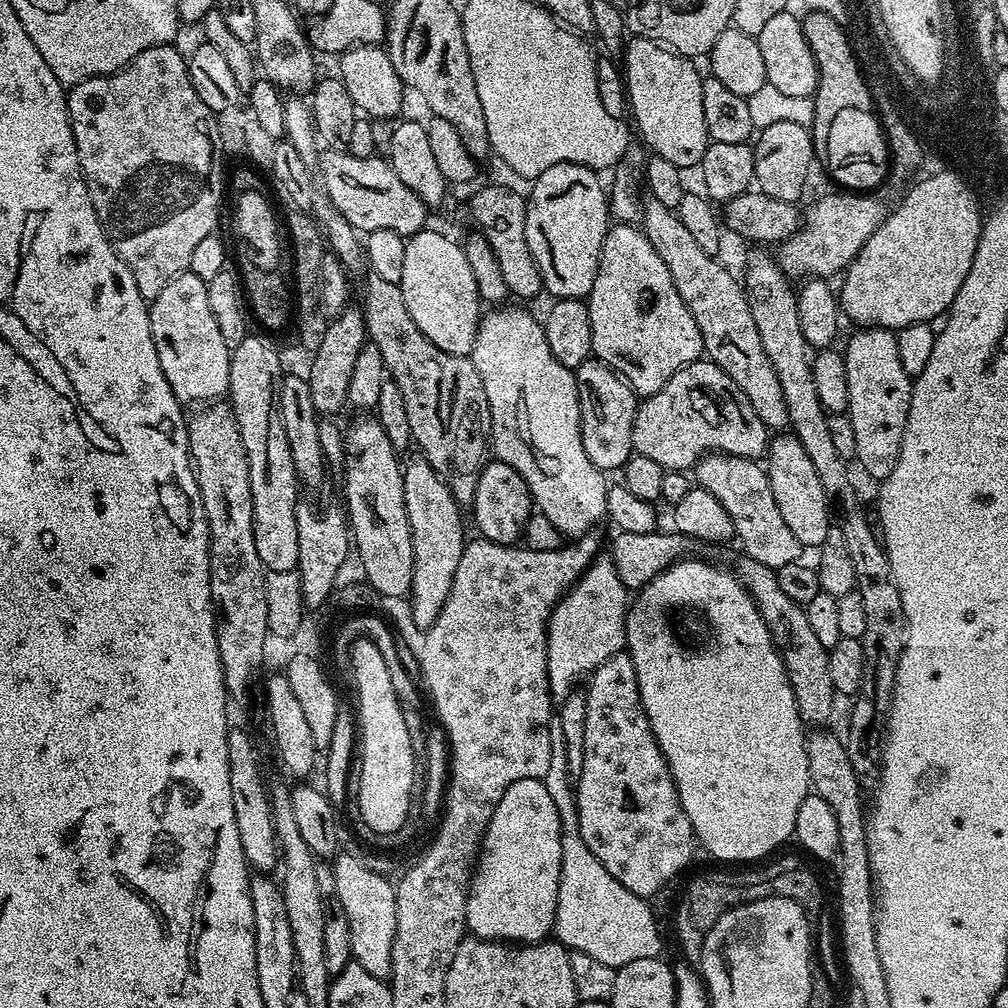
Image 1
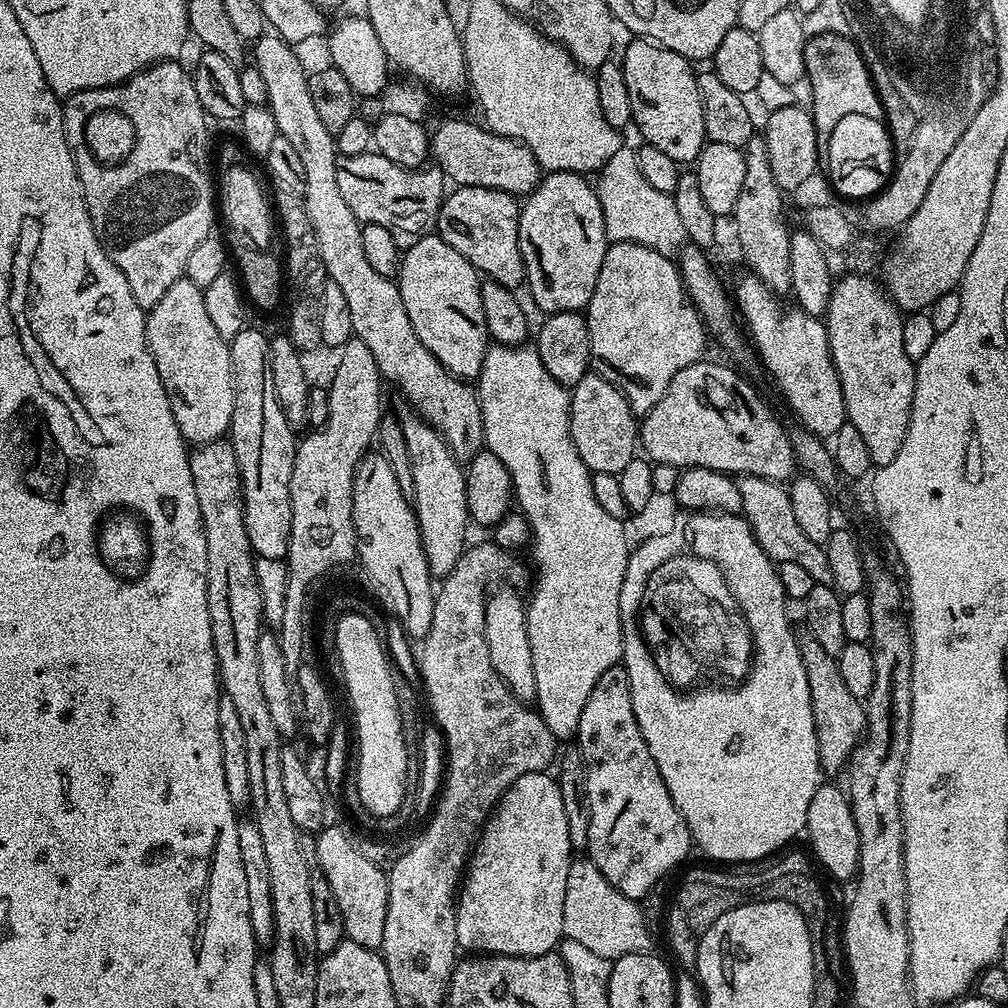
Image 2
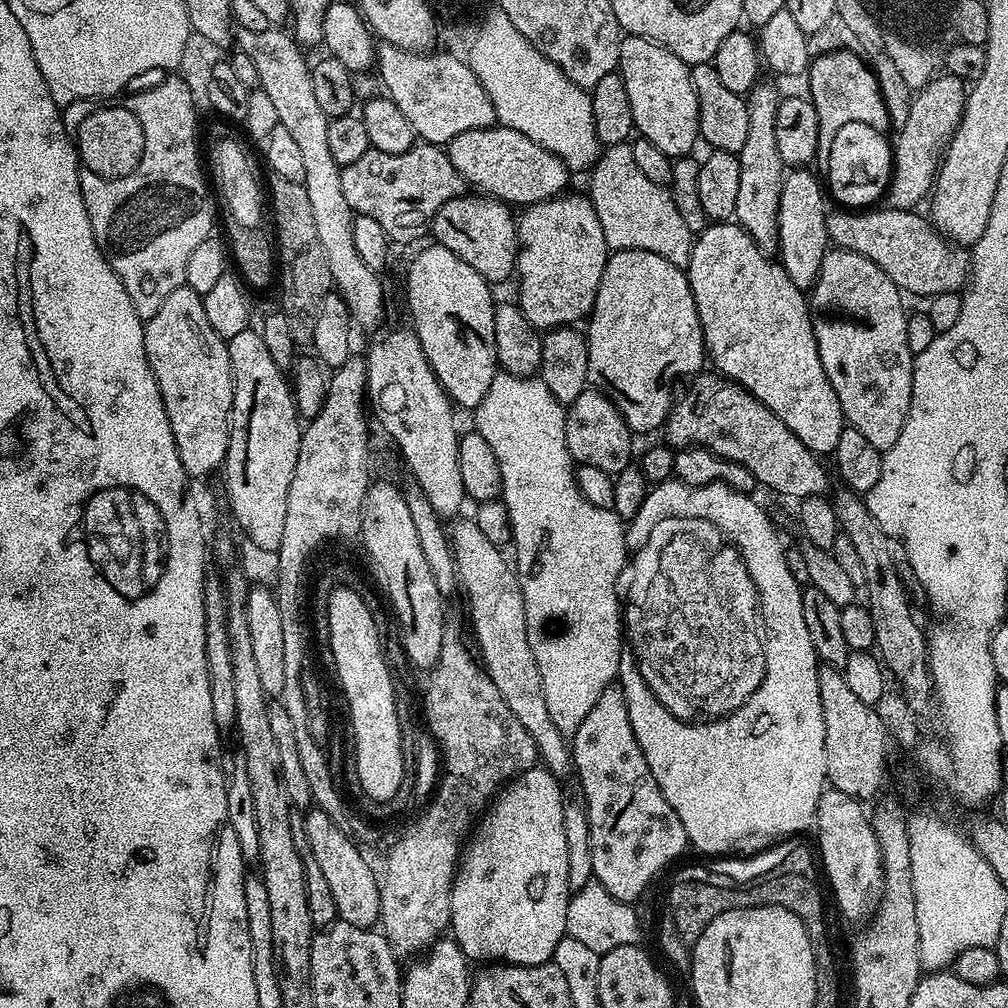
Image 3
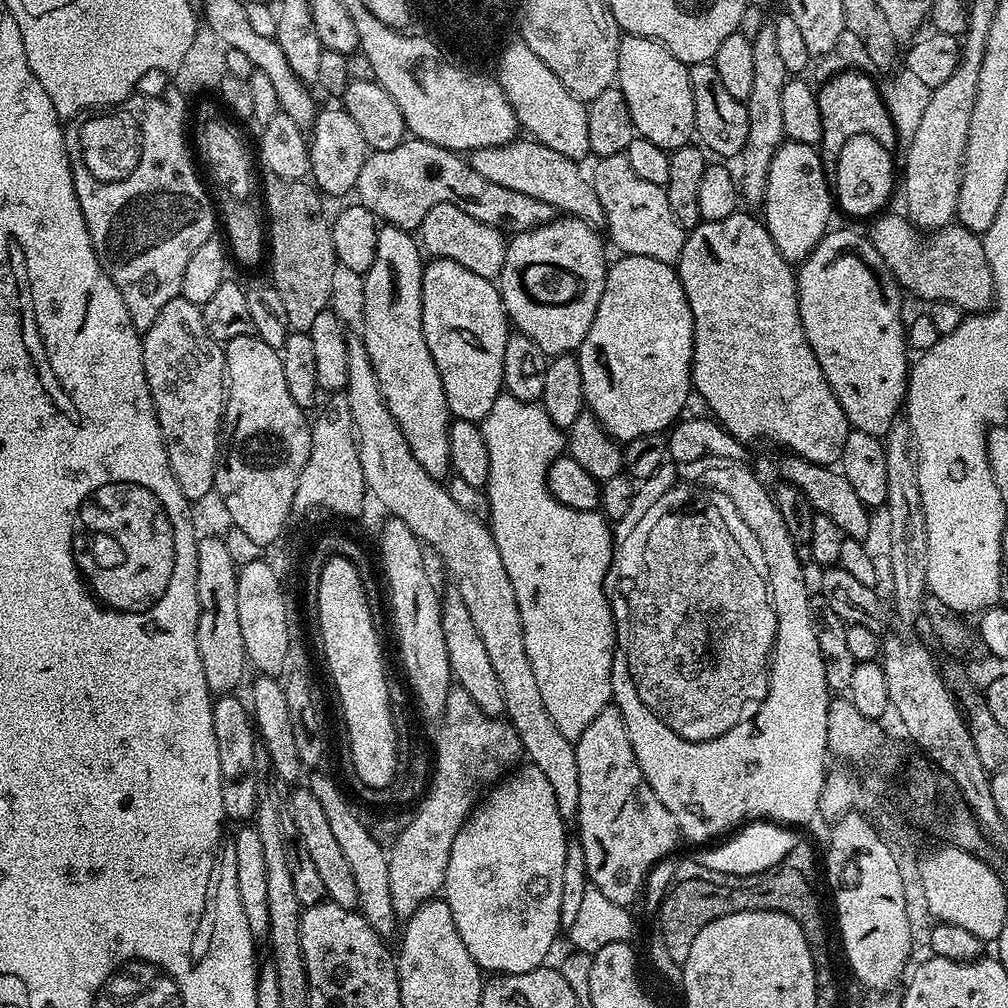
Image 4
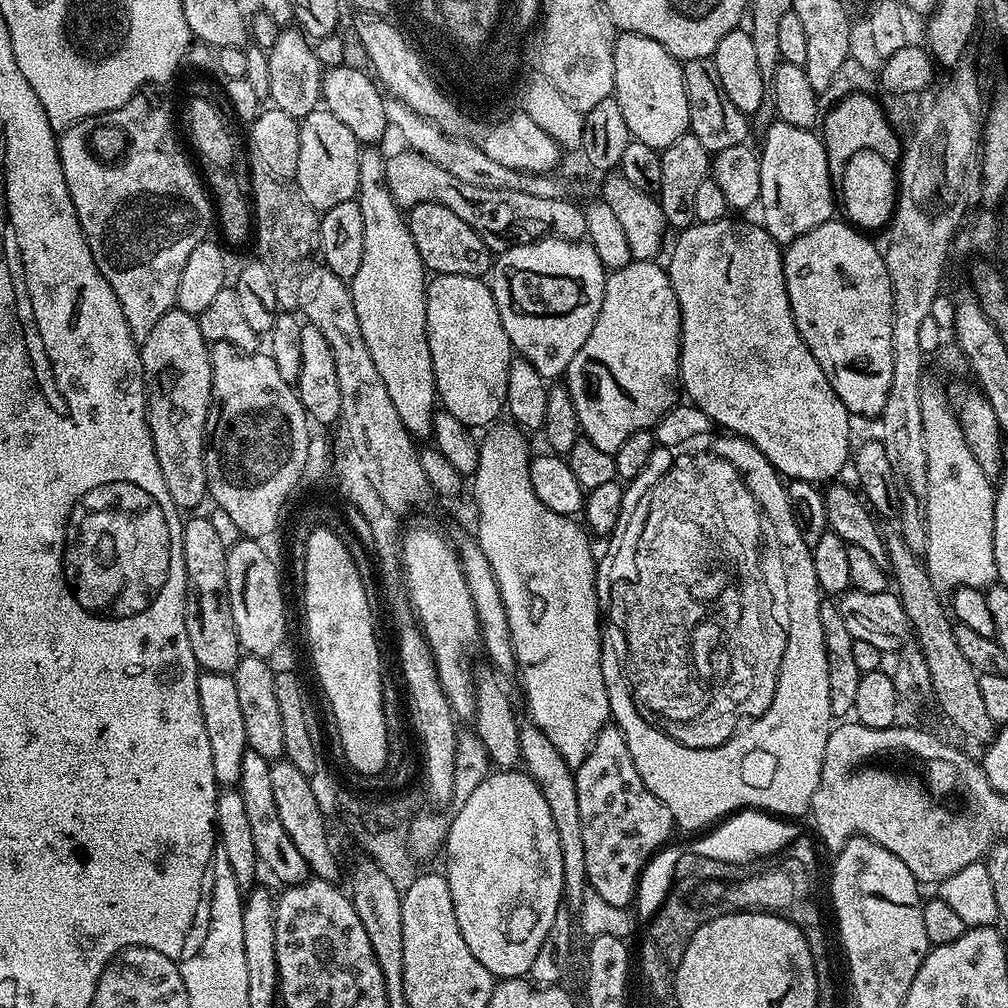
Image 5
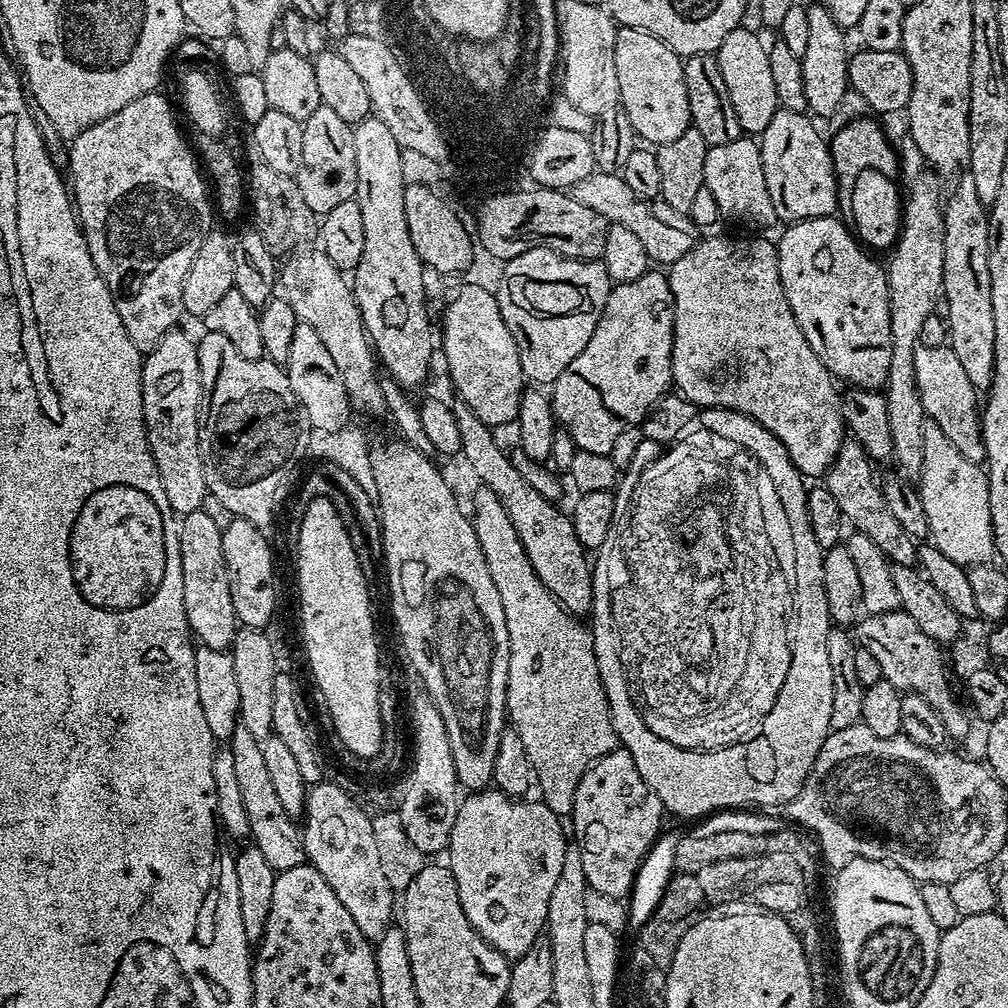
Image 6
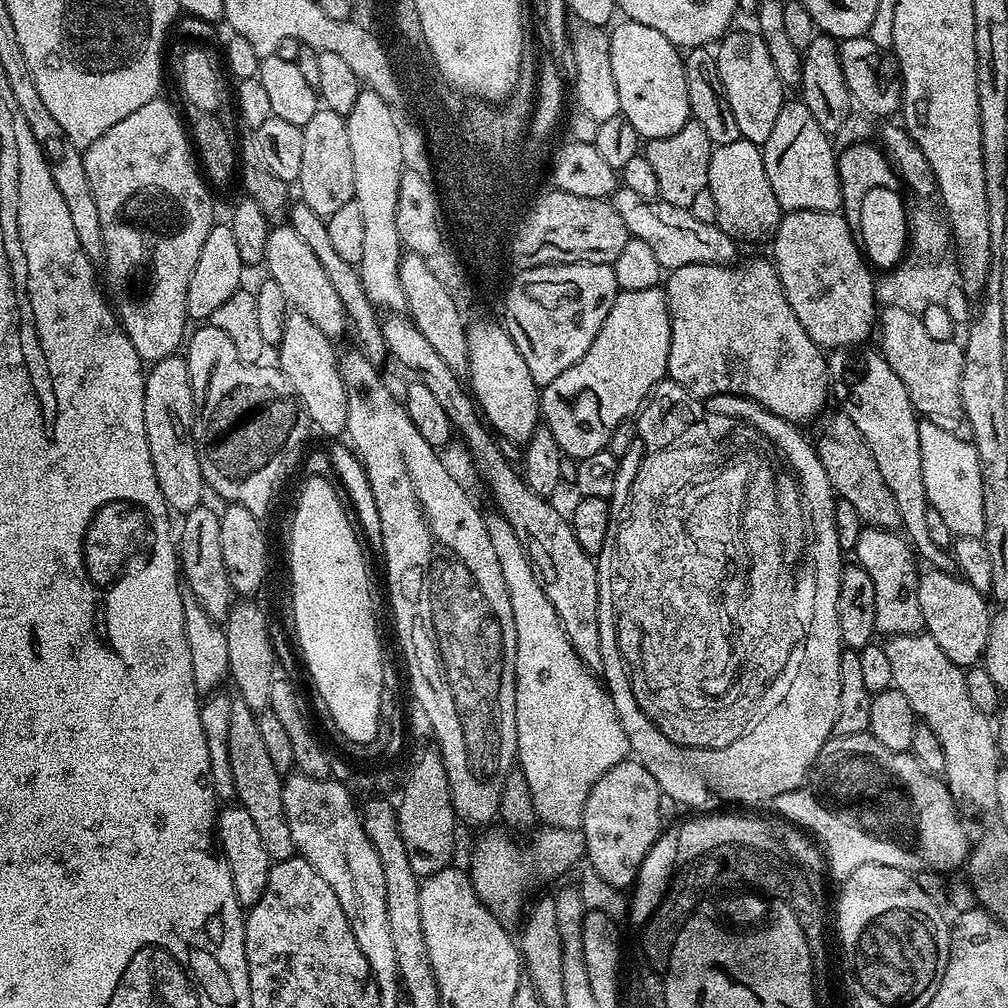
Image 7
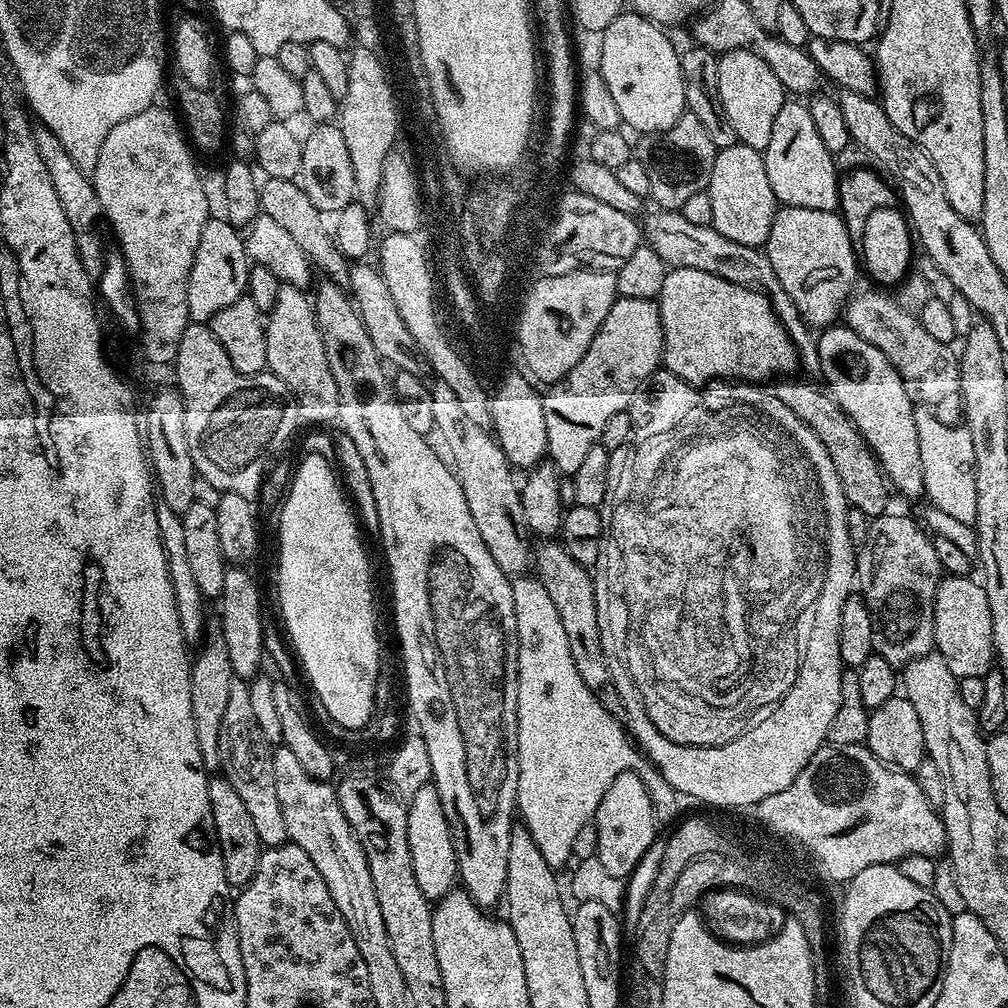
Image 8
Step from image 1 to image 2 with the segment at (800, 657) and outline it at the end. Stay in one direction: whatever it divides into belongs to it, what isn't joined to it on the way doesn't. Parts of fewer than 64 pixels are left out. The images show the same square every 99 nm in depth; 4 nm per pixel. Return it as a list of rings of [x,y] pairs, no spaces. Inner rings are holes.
[[[801,635],[799,641],[802,666],[806,666],[806,682],[810,682],[810,706],[814,710],[820,767],[825,773],[836,772],[839,768],[841,771],[864,735],[864,705],[850,694],[842,670],[838,670],[836,657],[828,656],[812,636]]]

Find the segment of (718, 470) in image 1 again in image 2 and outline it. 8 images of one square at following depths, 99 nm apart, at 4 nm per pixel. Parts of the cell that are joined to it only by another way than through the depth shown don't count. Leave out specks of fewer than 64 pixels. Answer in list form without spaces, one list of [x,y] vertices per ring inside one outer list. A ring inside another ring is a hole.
[[[757,476],[739,477],[738,483],[744,507],[742,515],[751,526],[758,546],[762,546],[764,553],[777,565],[794,562],[803,566],[817,584],[832,584],[830,562],[821,544],[810,542],[810,538],[806,538],[806,533],[802,531],[802,526],[798,526],[798,518],[794,518],[794,506],[788,497],[788,488],[783,483]]]

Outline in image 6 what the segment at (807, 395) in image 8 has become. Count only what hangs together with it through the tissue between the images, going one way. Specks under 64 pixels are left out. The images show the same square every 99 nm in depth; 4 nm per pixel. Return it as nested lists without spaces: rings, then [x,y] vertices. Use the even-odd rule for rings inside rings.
[[[855,438],[845,439],[834,462],[828,467],[826,487],[838,501],[838,510],[842,510],[845,521],[855,531],[866,534],[866,538],[870,538],[870,542],[879,546],[892,564],[913,566],[918,560],[917,541],[913,540],[910,534],[906,534],[906,530],[902,530],[898,518],[894,518],[890,506],[886,506],[881,481],[879,479],[876,481],[876,472],[872,467],[874,467],[873,461],[863,444]]]

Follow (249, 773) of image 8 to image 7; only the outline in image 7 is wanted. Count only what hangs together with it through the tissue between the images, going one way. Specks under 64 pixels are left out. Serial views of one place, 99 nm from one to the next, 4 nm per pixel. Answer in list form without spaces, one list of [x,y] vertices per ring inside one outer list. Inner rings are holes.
[[[239,698],[233,699],[230,706],[230,774],[234,778],[235,799],[250,814],[262,847],[273,862],[289,860],[297,855],[294,838],[290,838],[290,822],[286,822],[286,810],[282,802],[284,780],[282,773],[270,762],[266,754],[266,745],[262,743],[262,734],[258,730],[257,713],[246,706]]]

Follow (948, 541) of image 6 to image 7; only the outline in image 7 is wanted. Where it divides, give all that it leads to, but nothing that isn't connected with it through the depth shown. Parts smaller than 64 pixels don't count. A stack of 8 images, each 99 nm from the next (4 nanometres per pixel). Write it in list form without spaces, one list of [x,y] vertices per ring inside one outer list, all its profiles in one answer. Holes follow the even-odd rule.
[[[927,418],[920,420],[918,442],[922,454],[922,482],[926,486],[926,494],[930,507],[942,514],[942,522],[950,526],[953,534],[976,534],[981,531],[980,502],[980,460],[973,445],[967,439],[959,440],[951,427]]]

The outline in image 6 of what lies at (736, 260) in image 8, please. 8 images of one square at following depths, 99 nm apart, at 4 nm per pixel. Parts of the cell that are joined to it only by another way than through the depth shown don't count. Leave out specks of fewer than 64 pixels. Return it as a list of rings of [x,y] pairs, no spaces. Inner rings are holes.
[[[597,170],[573,186],[571,195],[578,202],[582,202],[582,206],[590,206],[590,210],[602,214],[602,218],[606,218],[609,225],[626,226],[626,230],[633,232],[642,241],[649,261],[656,263],[657,260],[664,264],[660,266],[670,266],[678,262],[682,254],[686,254],[696,245],[698,229],[687,214],[666,206],[659,198],[643,200],[638,194],[634,194],[634,190],[630,190],[630,186],[626,186],[623,175]]]

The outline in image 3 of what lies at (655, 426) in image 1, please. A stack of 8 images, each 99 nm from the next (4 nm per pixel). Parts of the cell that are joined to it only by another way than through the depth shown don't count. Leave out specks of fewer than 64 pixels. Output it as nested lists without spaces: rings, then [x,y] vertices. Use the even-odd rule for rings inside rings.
[[[700,374],[691,381],[692,384],[684,393],[675,397],[672,409],[668,411],[668,419],[662,429],[667,443],[673,449],[703,446],[714,454],[726,458],[730,462],[744,464],[746,470],[754,474],[757,485],[769,488],[780,496],[789,496],[793,502],[804,500],[808,496],[824,496],[829,491],[828,472],[820,465],[821,457],[812,452],[796,437],[786,425],[777,418],[762,402],[755,400],[741,384],[726,380],[719,374],[704,376]]]

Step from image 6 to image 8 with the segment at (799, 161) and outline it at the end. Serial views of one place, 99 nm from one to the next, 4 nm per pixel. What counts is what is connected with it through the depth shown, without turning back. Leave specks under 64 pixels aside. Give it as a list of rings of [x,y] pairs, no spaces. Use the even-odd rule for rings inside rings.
[[[785,99],[782,110],[778,110],[778,118],[774,118],[774,134],[770,138],[770,146],[766,146],[763,151],[766,178],[770,178],[770,190],[774,190],[777,201],[785,208],[836,212],[840,207],[840,182],[833,160],[834,153],[826,150],[822,138],[818,138],[818,130],[814,127],[814,118],[810,118],[808,104],[799,104],[796,100],[799,99]]]

